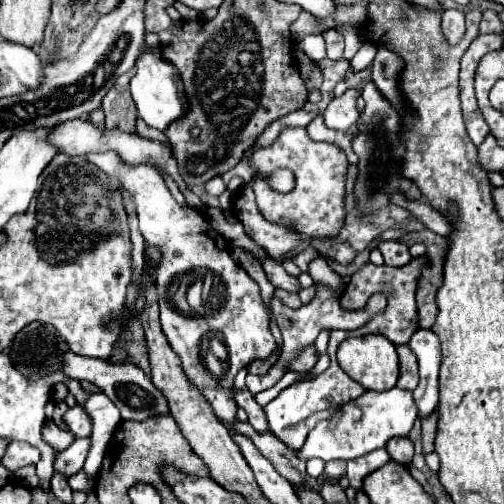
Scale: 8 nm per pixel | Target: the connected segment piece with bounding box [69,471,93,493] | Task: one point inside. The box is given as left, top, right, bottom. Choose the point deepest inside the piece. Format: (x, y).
(78, 483)

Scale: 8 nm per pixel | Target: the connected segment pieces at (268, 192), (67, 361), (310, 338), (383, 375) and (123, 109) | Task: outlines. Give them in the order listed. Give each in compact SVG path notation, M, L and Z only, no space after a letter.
M283 127L279 137L267 145L255 145L249 151L249 165L253 175L273 173L279 167L287 167L295 173L297 183L291 193L275 193L265 179L253 181L255 203L259 213L279 225L289 225L305 233L307 237L337 237L345 223L345 181L347 181L347 155L333 143L317 143L309 139L305 127Z
M71 351L63 353L63 373L69 379L75 381L89 381L93 385L97 385L121 411L121 419L123 421L143 421L147 417L153 415L161 415L161 413L169 413L167 403L163 401L163 395L157 393L153 381L135 365L131 363L111 363L111 361L99 361L99 359L91 359L91 357L79 357Z
M317 257L317 259L311 261L309 275L311 275L311 279L315 281L315 287L317 287L317 297L309 305L303 305L301 309L295 309L293 311L293 309L285 307L279 299L273 299L271 301L271 309L273 309L275 321L277 321L277 325L281 329L281 335L283 335L283 353L281 353L279 361L271 367L271 371L267 375L263 375L263 377L251 375L251 373L247 375L247 389L251 393L257 393L257 389L269 389L269 387L273 387L283 377L283 369L281 367L287 365L287 361L291 361L291 357L295 357L295 353L299 353L299 349L305 349L307 345L311 345L323 329L345 329L345 331L357 329L367 319L373 318L379 311L383 311L387 305L385 294L376 293L369 298L367 309L361 309L361 311L355 311L355 313L341 309L339 297L341 297L341 291L345 289L345 285L341 283L341 275L333 273L333 269L321 257Z
M365 335L365 337L349 337L349 339L345 339L339 345L337 359L339 359L339 365L351 375L351 379L361 383L365 389L387 391L387 389L395 387L395 383L397 383L397 377L399 377L397 349L383 335Z
M131 69L127 75L121 75L115 85L109 89L109 93L103 99L103 113L105 113L105 125L107 129L119 129L125 133L137 135L137 109L133 103L133 97L129 93L129 81L135 75L135 69Z

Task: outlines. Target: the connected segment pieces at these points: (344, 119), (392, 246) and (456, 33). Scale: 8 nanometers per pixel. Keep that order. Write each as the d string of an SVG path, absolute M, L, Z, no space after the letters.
M347 89L343 95L333 97L323 113L325 125L331 129L349 129L359 115L355 107L355 99L357 99L355 89Z
M385 241L385 243L381 243L379 251L383 253L385 265L389 265L389 267L403 267L403 265L407 265L411 261L407 245L397 243L397 241Z
M445 9L441 27L443 27L443 33L451 45L459 43L465 33L465 13L459 9Z

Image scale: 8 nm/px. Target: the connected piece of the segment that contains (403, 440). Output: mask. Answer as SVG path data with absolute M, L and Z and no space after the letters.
M393 437L387 445L385 445L389 457L401 465L409 465L411 457L413 457L413 445L409 437Z

